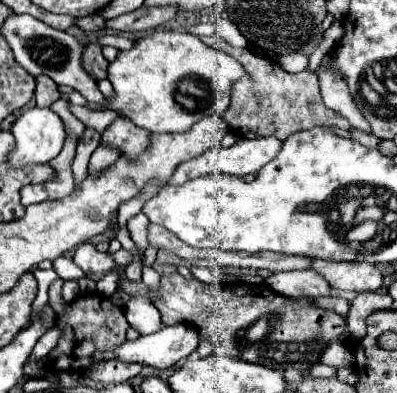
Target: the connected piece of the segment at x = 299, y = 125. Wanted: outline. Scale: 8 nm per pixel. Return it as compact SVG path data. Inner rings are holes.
M333 22L331 28L325 32L323 44L309 57L309 66L307 70L299 74L285 72L277 62L257 56L249 52L247 48L231 48L227 42L221 38L203 38L207 44L213 48L233 56L247 74L239 78L233 88L231 88L231 106L223 112L223 118L227 126L233 130L237 138L261 138L261 136L275 136L279 140L285 140L287 136L299 132L299 130L309 130L315 126L339 126L343 130L349 130L351 124L347 118L337 114L335 110L327 108L321 100L319 94L319 84L317 84L317 74L315 72L321 63L321 58L335 47L335 44L343 38L343 26L341 22Z

